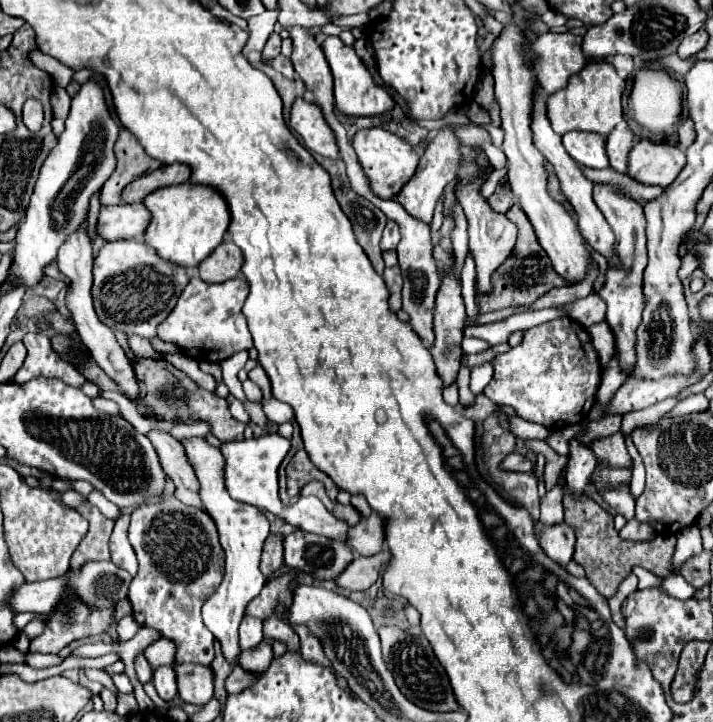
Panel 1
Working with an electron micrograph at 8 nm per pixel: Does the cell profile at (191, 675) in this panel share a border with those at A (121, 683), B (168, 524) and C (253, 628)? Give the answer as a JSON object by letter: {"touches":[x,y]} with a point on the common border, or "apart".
{"A":"apart","B":{"touches":[191,662]},"C":"apart"}

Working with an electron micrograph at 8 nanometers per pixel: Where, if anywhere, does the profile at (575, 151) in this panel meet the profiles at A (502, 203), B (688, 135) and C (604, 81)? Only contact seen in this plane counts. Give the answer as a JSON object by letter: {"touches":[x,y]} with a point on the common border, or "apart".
{"A":"apart","B":"apart","C":{"touches":[578,130]}}

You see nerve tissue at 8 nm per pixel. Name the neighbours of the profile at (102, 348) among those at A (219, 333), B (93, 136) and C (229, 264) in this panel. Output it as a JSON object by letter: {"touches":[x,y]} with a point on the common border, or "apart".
{"A":"apart","B":{"touches":[66,239]},"C":"apart"}

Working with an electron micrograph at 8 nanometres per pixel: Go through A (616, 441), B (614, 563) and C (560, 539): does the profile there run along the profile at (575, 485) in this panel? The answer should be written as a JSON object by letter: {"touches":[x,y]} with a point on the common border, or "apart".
{"A":{"touches":[595,457]},"B":{"touches":[570,492]},"C":"apart"}

